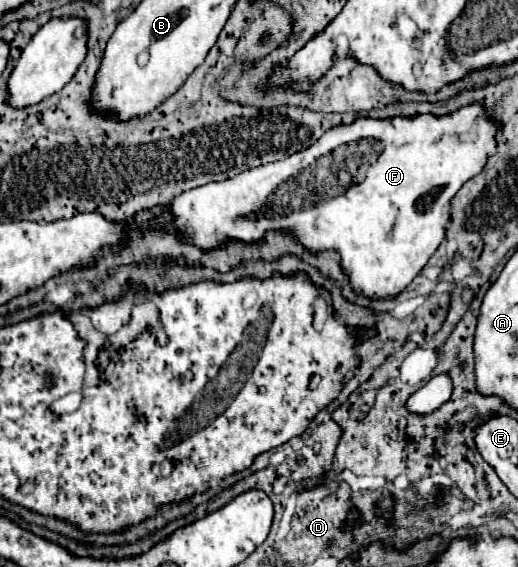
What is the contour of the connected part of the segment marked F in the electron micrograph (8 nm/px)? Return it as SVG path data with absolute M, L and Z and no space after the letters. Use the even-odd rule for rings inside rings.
M471 105L465 107L457 113L445 115L445 117L431 117L431 115L419 115L415 119L387 119L387 121L377 121L377 119L357 119L351 125L343 125L343 127L333 127L329 129L315 145L311 145L311 149L305 149L301 153L295 153L283 161L275 161L275 163L267 163L249 171L243 171L239 175L235 175L233 179L225 179L225 181L211 181L207 185L183 191L181 195L177 195L171 203L167 205L155 205L151 209L143 209L139 213L133 215L135 225L139 227L139 235L145 235L149 227L145 227L147 221L155 221L155 219L163 219L163 215L169 215L171 219L163 219L157 223L155 229L165 229L169 231L181 231L185 229L191 239L193 245L197 245L201 251L211 251L217 249L221 245L225 245L227 241L243 241L243 243L263 243L265 241L265 233L269 231L283 231L289 233L297 243L301 243L309 253L317 255L321 251L327 249L335 249L341 255L341 269L343 273L349 277L351 287L367 297L367 299L385 299L385 297L397 297L423 269L423 265L429 261L429 257L435 253L435 249L439 247L439 243L445 237L445 227L451 215L451 197L457 193L457 189L463 185L463 181L471 179L475 173L479 173L487 161L487 157L491 153L495 153L495 131L497 131L497 123L487 121L483 115L483 107L479 105Z

